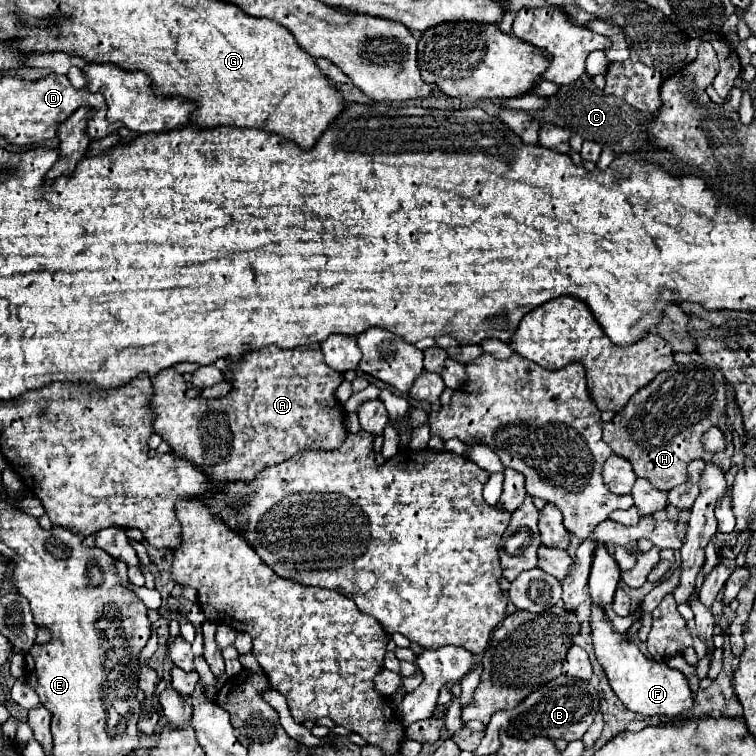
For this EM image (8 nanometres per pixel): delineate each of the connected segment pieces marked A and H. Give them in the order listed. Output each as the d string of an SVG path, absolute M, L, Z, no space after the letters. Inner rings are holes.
M319 343L295 347L295 349L281 349L281 347L263 347L259 351L247 353L243 361L227 361L233 369L231 379L231 393L221 399L203 399L195 397L189 399L185 395L187 385L183 375L175 369L159 371L151 377L153 395L151 395L151 409L153 409L153 429L161 439L165 439L175 455L189 459L193 465L201 467L207 477L217 485L221 481L253 481L255 475L279 461L291 459L295 453L303 449L335 449L339 447L345 437L345 415L341 405L335 399L335 389L343 381L343 375L333 371L321 353Z
M695 363L675 365L637 391L631 401L603 425L603 439L615 455L625 457L633 465L637 477L649 479L653 487L663 491L669 491L687 479L687 465L693 459L717 463L723 471L727 471L731 467L733 443L725 425L725 393L725 383L721 383L711 369ZM709 427L719 427L725 433L725 451L713 453L705 449L701 439Z

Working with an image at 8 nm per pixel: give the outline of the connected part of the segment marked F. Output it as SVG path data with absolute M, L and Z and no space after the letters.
M591 603L591 637L595 657L601 663L611 689L629 711L639 715L675 717L693 707L693 693L687 685L685 675L681 675L681 671L677 669L669 669L667 663L647 659L633 641L629 641L621 633L615 633L609 615L597 603Z

